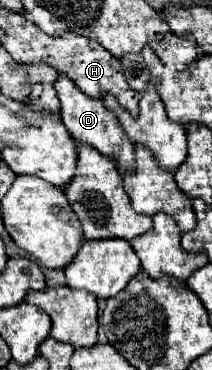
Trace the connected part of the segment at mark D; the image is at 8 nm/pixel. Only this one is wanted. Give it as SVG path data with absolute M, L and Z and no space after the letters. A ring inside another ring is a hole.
M62 72L58 74L54 88L56 88L60 104L62 104L60 116L76 142L86 142L86 144L94 146L100 154L114 158L118 162L120 170L126 170L130 164L134 164L134 144L130 142L130 138L126 138L126 132L122 130L118 118L114 118L114 112L110 112L102 104L100 98L90 98L90 96L82 94L78 90L78 86L74 86L74 82L70 78L66 78L66 74L62 74Z

